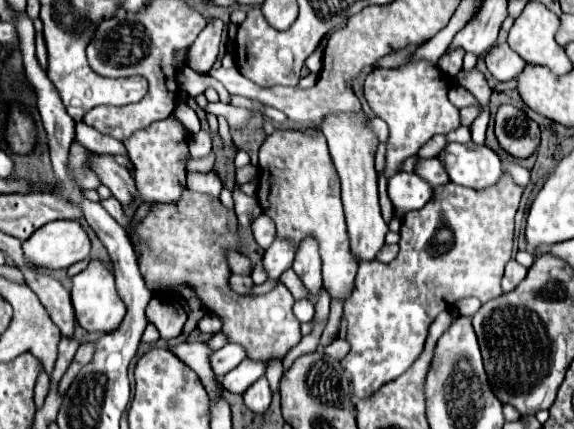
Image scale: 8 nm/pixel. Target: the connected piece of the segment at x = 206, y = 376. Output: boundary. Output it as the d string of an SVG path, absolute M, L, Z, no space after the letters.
M184 341L176 347L170 347L170 351L198 373L198 377L200 377L202 385L206 387L210 399L212 401L218 399L220 389L218 389L218 383L214 381L214 373L210 371L210 363L208 363L208 357L210 357L212 349L208 349L204 343L186 343Z

